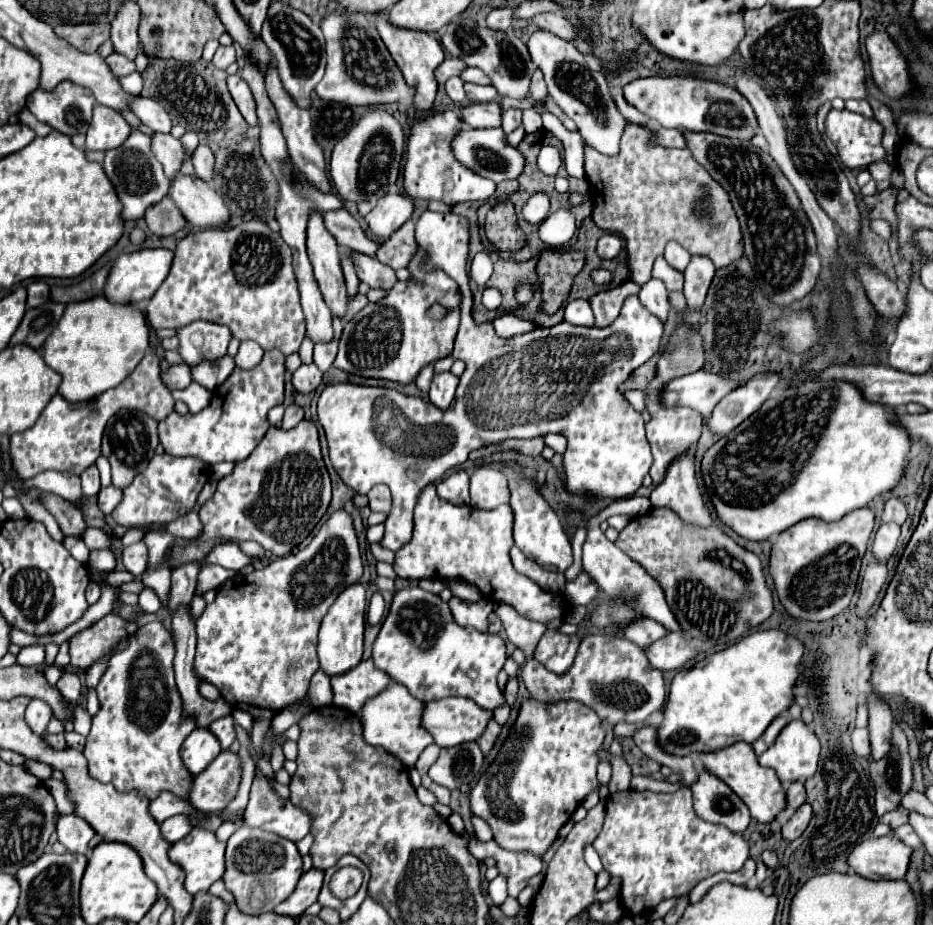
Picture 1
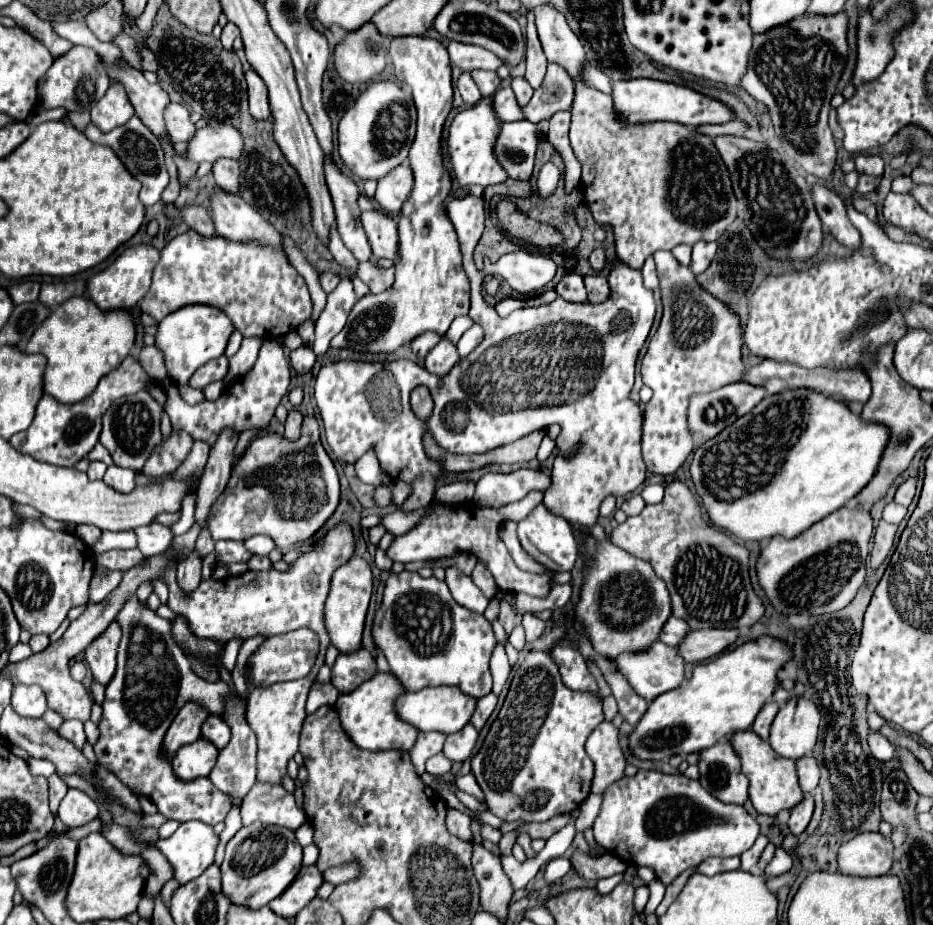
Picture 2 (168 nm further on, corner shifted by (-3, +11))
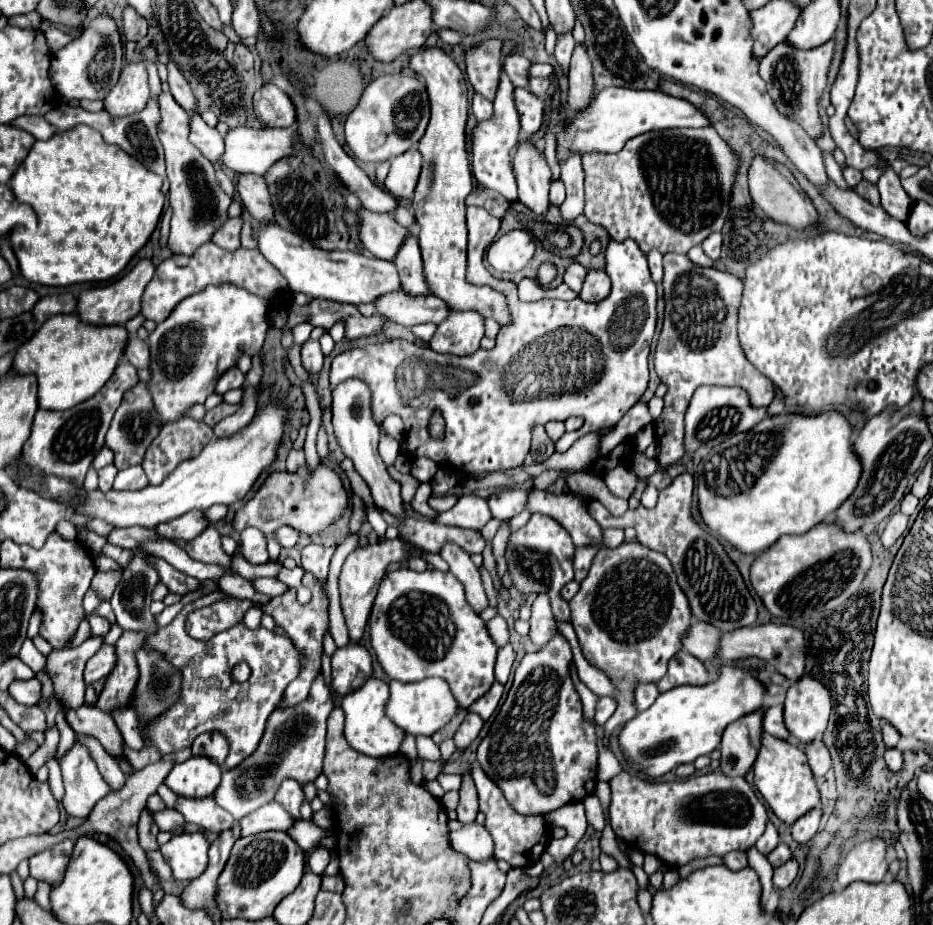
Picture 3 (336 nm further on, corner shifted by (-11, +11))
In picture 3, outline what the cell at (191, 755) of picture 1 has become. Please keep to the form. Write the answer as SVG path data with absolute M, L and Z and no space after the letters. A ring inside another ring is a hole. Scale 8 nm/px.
M191 756L177 764L167 776L165 784L181 796L203 798L215 792L221 782L221 766L215 760L203 760L203 756Z

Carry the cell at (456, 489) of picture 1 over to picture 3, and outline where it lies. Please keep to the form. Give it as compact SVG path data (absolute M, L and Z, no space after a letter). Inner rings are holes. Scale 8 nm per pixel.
M445 494L445 496L431 496L431 498L429 498L429 506L431 506L433 510L437 510L437 512L443 512L443 510L449 510L449 508L453 508L457 500L459 500L459 498L457 498L455 494Z

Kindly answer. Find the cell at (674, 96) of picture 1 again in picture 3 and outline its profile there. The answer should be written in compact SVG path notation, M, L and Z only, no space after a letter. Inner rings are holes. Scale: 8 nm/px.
M605 88L597 94L597 98L591 102L591 106L579 114L573 116L571 122L557 134L557 158L563 160L569 154L585 154L585 152L619 152L627 140L633 136L651 132L651 130L665 130L665 128L703 128L709 126L703 112L699 112L691 102L679 100L675 96L667 96L659 90L631 90L631 88Z

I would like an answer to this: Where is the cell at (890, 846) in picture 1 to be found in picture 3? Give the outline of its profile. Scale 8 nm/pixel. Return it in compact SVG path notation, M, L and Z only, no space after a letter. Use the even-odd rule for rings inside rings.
M881 838L865 840L861 844L855 844L841 860L839 872L837 872L837 884L845 888L847 884L855 880L863 882L881 882L887 872L887 842Z

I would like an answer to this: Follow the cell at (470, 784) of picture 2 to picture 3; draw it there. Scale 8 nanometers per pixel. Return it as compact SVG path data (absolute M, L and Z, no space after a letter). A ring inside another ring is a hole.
M479 764L473 766L471 778L473 778L475 788L477 788L479 810L485 814L485 828L487 828L487 832L491 834L491 838L495 842L495 856L501 858L501 860L507 860L511 866L519 866L519 868L525 868L533 860L539 860L539 856L545 850L545 842L549 838L547 826L543 822L543 816L523 816L523 814L517 814L507 804L503 792L485 776L485 772L479 768Z

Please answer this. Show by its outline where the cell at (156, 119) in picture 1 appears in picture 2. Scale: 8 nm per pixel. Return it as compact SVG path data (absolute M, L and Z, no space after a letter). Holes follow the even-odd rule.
M169 104L165 120L173 142L189 142L197 132L195 124L189 120L189 110L183 104Z

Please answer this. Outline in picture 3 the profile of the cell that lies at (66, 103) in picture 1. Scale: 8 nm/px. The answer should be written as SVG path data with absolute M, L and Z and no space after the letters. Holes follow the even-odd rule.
M101 14L91 22L89 28L81 34L81 38L69 42L65 48L53 54L51 62L51 84L61 94L65 102L69 100L105 100L107 92L117 84L119 72L123 64L123 44L121 34L115 26L115 22Z

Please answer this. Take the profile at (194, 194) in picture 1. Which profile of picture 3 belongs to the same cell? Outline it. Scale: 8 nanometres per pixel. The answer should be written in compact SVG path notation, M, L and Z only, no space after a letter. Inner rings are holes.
M277 222L255 224L251 236L257 242L259 252L287 278L289 286L295 292L303 292L311 298L325 298L357 306L363 302L375 302L375 298L397 290L401 284L393 262L367 258L357 252L325 252L301 236L295 236L295 232L287 232L287 228L281 228Z

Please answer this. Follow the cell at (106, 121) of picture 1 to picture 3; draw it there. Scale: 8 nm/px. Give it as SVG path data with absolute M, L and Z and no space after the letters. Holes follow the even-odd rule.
M127 64L119 76L119 82L105 98L105 112L113 118L125 118L141 112L149 100L147 70L145 64Z

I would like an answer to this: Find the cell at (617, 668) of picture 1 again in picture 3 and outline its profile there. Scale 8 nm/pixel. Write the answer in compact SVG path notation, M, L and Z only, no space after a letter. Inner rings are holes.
M679 650L669 660L669 670L657 682L657 688L659 688L659 692L665 692L665 690L671 690L671 688L683 686L683 684L707 684L707 682L709 682L709 674L707 674L703 662L697 660L695 656L687 654L685 650Z

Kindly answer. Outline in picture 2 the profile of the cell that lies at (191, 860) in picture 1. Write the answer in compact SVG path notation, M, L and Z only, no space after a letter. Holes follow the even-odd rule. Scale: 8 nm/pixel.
M183 822L173 836L159 840L157 848L173 866L173 878L179 884L187 884L203 874L213 864L217 834L203 822Z

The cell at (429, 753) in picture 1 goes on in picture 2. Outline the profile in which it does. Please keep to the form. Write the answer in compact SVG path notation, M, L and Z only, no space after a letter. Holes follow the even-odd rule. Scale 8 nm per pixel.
M419 732L413 748L409 750L413 768L415 768L415 772L419 776L425 772L427 758L435 756L437 752L441 752L443 744L445 744L445 734L443 732Z

